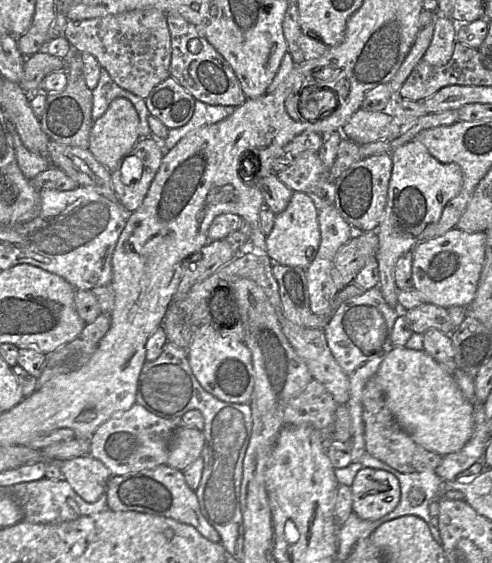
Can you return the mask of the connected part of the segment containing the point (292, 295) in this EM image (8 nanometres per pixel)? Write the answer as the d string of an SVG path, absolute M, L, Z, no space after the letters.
M274 263L272 273L278 283L284 316L292 323L305 328L324 330L342 302L366 291L354 283L348 284L338 291L324 313L314 314L310 309L304 269Z

